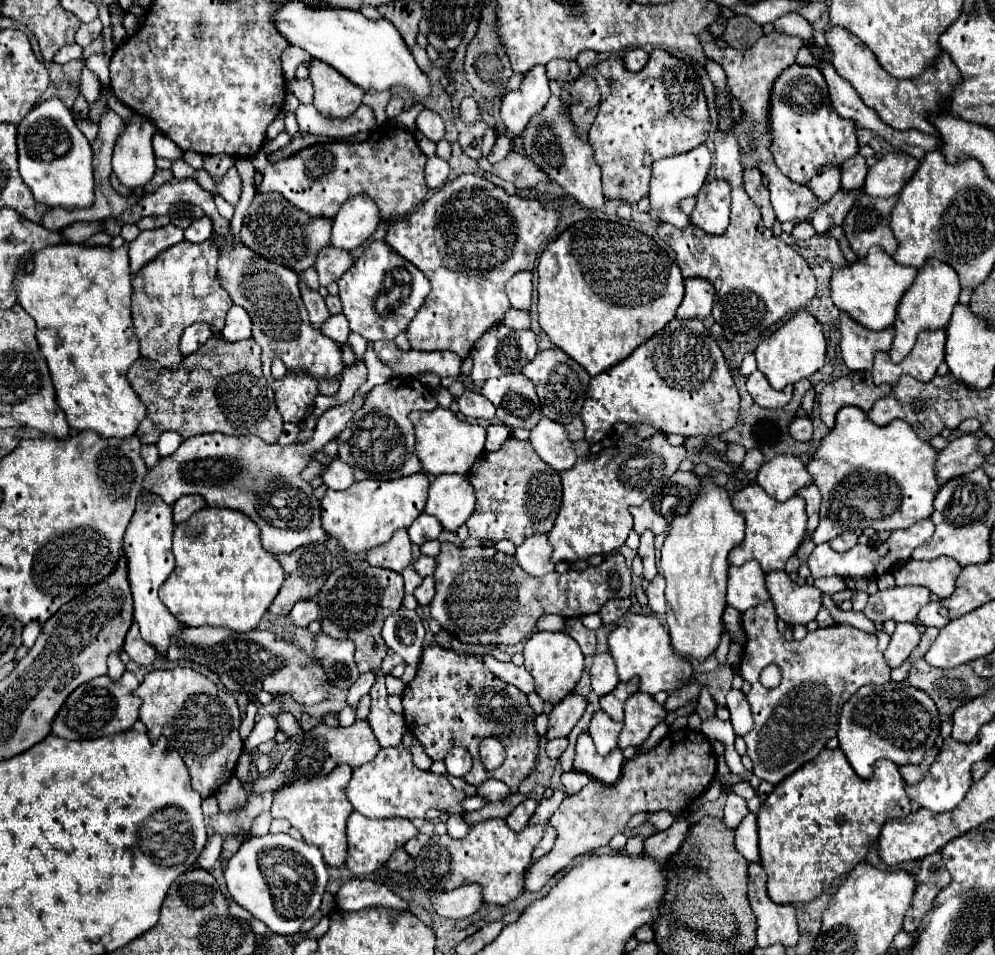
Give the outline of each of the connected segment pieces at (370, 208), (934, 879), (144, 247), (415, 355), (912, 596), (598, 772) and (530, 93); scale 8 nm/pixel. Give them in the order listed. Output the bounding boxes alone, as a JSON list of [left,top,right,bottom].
[[331,195,381,249],[903,853,951,933],[129,225,183,275],[373,341,461,379],[863,587,929,626],[575,733,625,785],[501,65,551,135]]

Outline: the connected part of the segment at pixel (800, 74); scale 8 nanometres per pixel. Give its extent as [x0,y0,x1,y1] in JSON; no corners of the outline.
[769,63,859,185]

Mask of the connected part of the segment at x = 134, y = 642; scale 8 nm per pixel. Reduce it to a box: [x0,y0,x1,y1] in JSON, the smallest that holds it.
[123,621,157,665]

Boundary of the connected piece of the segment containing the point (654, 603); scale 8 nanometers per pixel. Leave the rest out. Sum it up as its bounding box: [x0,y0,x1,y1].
[645,575,667,615]

